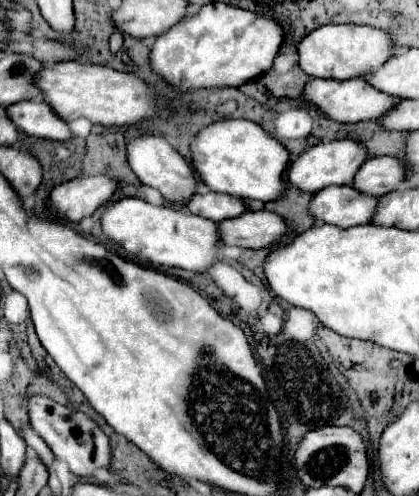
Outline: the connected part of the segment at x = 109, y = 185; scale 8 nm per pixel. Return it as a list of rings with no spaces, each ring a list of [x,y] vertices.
[[[80,176],[56,186],[50,192],[48,206],[60,220],[80,222],[82,218],[92,216],[100,206],[104,206],[116,190],[118,180],[110,176]]]

